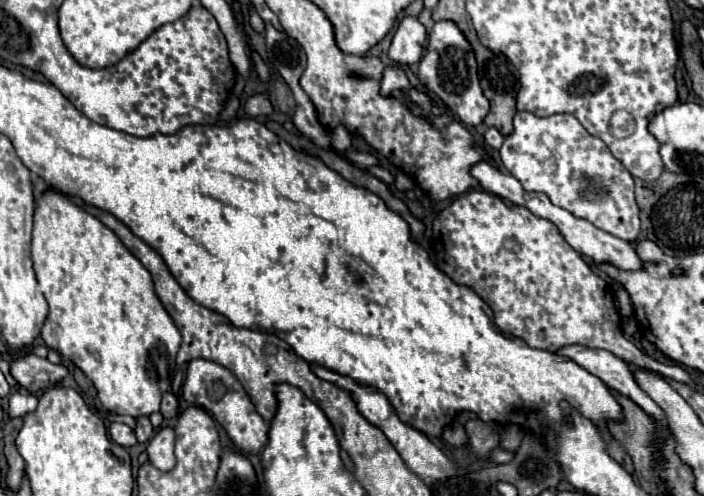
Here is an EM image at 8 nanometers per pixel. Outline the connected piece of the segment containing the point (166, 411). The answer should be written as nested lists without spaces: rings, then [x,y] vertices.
[[[169,392],[163,394],[163,400],[161,400],[161,414],[163,414],[167,420],[171,420],[171,418],[177,414],[177,400],[175,400],[175,396],[169,394]]]

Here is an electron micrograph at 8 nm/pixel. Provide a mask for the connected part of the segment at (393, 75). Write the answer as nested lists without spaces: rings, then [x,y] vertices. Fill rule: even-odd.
[[[391,66],[383,72],[383,80],[381,80],[381,88],[379,88],[379,94],[381,96],[387,96],[391,90],[395,88],[409,88],[409,80],[405,76],[405,72],[397,66]]]

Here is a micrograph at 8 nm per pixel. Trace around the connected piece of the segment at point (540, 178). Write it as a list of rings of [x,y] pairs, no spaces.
[[[517,112],[513,118],[513,134],[505,138],[503,146],[499,148],[501,162],[515,176],[527,192],[543,192],[551,198],[551,202],[577,218],[585,218],[597,228],[627,240],[635,242],[639,236],[639,208],[635,202],[635,184],[633,176],[625,170],[625,166],[611,154],[611,150],[603,144],[603,140],[591,136],[573,114],[553,114],[539,118],[531,112]]]

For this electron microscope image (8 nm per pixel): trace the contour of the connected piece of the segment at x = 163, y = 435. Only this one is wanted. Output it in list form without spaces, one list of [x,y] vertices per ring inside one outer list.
[[[163,428],[159,430],[147,444],[147,454],[149,460],[155,468],[169,472],[175,466],[175,454],[173,454],[173,444],[175,444],[175,434],[173,428]]]

